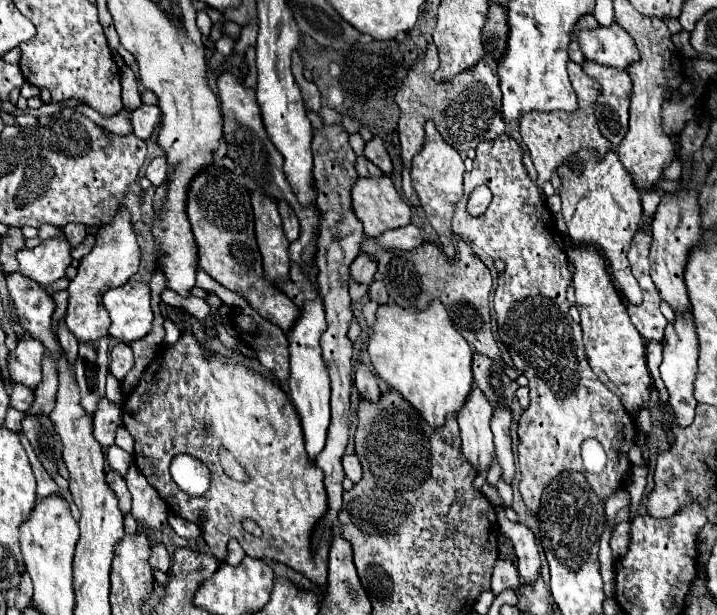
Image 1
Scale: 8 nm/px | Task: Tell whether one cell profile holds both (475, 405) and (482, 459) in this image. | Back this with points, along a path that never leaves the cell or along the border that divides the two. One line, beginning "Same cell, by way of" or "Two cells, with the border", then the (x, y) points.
Same cell, by way of (484, 456)

